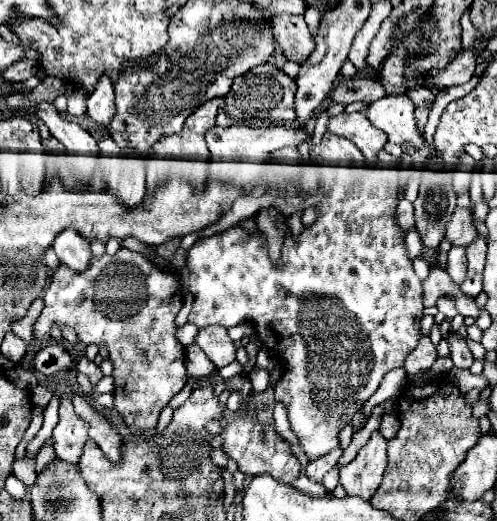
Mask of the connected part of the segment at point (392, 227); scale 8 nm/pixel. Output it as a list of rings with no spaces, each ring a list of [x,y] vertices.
[[[322,165],[320,169],[324,193],[324,199],[316,205],[320,217],[298,239],[286,237],[280,265],[272,265],[268,259],[266,239],[250,237],[240,225],[202,237],[188,251],[188,289],[194,295],[188,321],[198,327],[222,325],[228,329],[252,319],[268,349],[290,367],[274,385],[274,395],[276,401],[288,407],[290,427],[308,459],[338,447],[338,433],[360,411],[358,405],[378,389],[390,369],[404,365],[404,359],[420,339],[416,317],[422,317],[424,309],[422,281],[412,269],[402,231],[394,223],[398,181],[392,169],[334,165]]]

